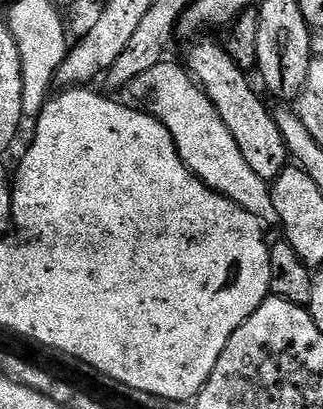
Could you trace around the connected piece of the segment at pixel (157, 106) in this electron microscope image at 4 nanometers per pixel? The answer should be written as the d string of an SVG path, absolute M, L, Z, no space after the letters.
M164 59L157 63L157 67L153 67L153 71L145 71L143 77L138 77L133 83L134 89L139 97L147 93L154 116L162 121L169 135L173 135L181 159L192 175L201 179L201 183L205 183L208 189L220 193L237 203L237 207L249 211L249 215L257 215L259 221L278 222L271 185L261 179L261 175L256 175L249 168L249 163L245 163L241 147L237 147L237 139L233 139L233 135L229 135L229 127L225 127L225 119L221 119L209 95L205 95L205 91L182 64L174 65L171 59Z

